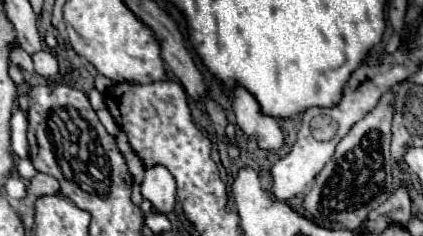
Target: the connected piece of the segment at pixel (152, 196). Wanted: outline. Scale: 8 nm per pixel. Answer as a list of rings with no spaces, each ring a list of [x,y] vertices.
[[[162,165],[146,169],[142,181],[142,197],[148,199],[158,213],[170,213],[176,207],[176,181]]]

